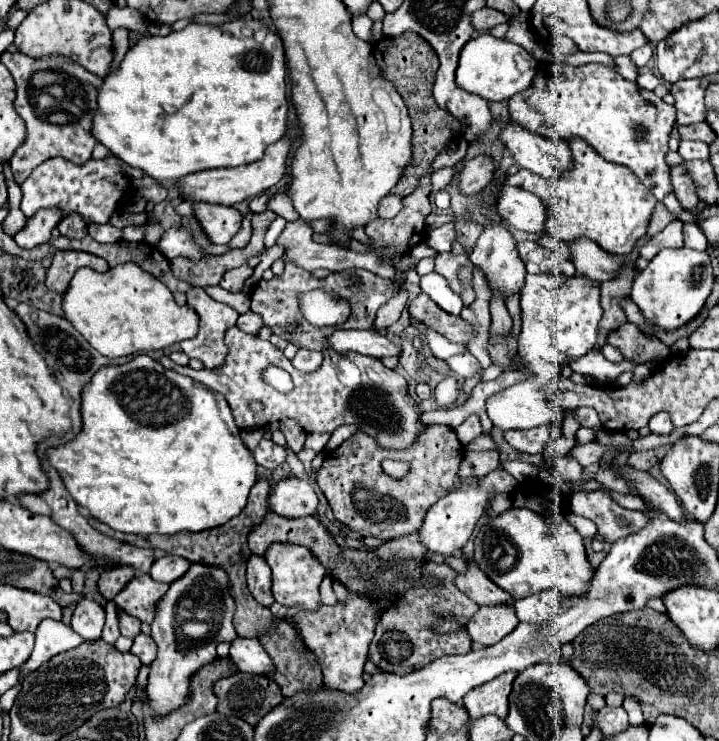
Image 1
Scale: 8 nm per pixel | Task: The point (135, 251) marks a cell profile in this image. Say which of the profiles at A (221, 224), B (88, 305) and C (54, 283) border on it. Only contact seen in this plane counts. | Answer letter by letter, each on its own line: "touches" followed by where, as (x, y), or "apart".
A: apart
B: touches (146, 271)
C: touches (88, 253)

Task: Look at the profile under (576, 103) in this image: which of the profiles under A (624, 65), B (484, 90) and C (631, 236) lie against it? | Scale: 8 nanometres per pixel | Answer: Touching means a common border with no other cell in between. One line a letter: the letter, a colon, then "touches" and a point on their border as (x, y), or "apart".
A: touches (622, 76)
B: touches (528, 86)
C: touches (617, 163)

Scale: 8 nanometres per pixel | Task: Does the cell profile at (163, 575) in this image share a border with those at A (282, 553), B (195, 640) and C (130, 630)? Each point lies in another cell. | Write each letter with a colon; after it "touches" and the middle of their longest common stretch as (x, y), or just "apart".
A: apart
B: touches (181, 575)
C: apart

